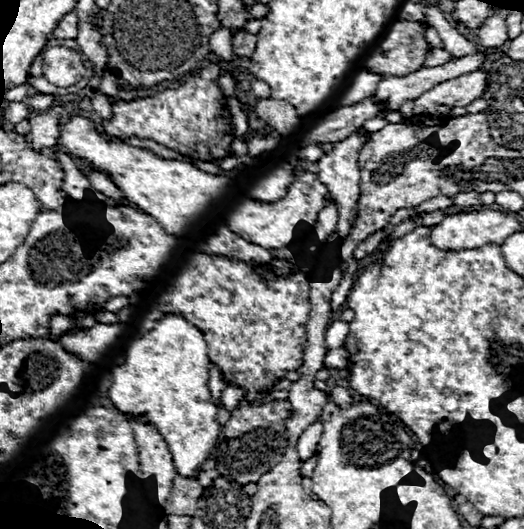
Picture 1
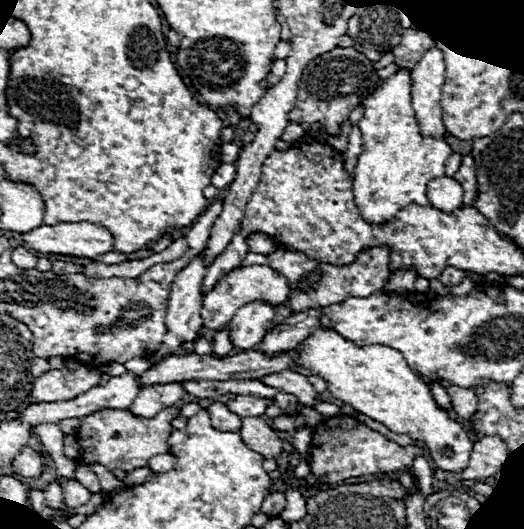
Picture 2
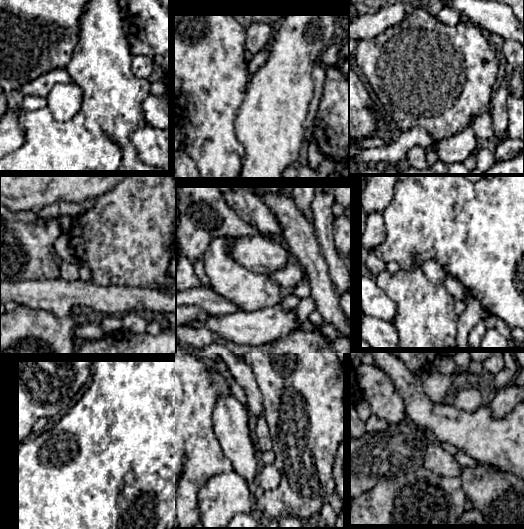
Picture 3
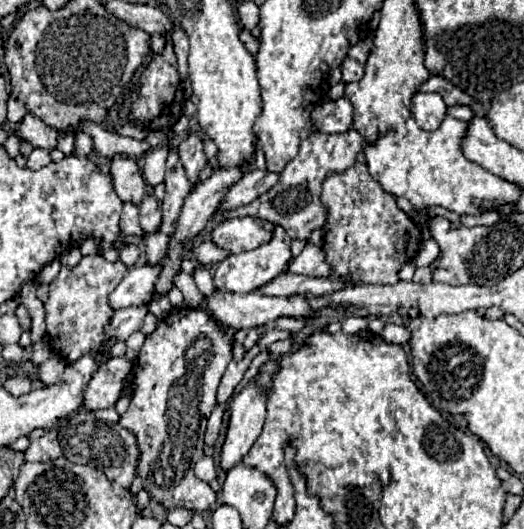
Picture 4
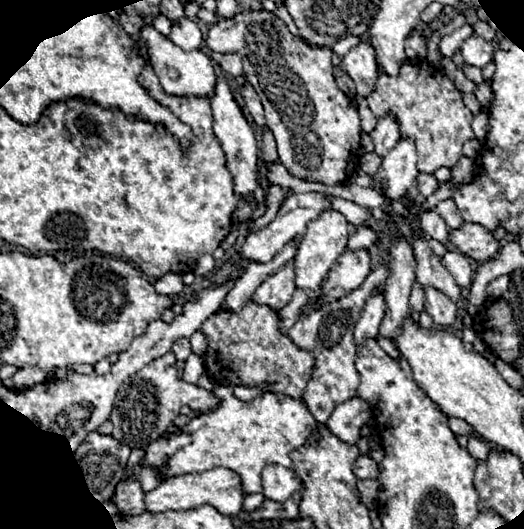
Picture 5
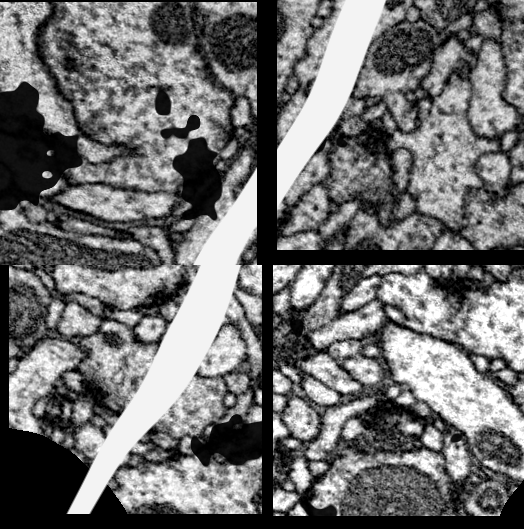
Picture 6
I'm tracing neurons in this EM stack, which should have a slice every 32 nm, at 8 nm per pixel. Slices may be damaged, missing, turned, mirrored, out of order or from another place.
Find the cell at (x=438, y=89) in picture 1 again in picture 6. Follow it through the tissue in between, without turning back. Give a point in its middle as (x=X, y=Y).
(x=76, y=321)

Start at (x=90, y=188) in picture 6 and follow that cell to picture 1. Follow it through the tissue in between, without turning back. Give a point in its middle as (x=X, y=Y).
(x=467, y=230)

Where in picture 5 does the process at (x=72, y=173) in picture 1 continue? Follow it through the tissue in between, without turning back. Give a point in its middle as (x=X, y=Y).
(x=479, y=449)

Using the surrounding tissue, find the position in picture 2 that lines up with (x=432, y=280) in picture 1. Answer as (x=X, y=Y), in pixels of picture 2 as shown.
(x=120, y=204)

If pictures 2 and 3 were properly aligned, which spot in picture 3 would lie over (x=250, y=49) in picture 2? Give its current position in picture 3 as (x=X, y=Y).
(x=5, y=339)

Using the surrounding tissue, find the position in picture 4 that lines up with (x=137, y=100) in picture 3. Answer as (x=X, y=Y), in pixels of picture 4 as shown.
(x=356, y=104)

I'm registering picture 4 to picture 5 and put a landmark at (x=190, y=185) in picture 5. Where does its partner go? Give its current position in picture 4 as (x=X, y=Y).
(x=315, y=400)

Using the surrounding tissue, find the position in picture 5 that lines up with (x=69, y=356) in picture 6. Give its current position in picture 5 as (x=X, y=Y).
(x=389, y=50)

